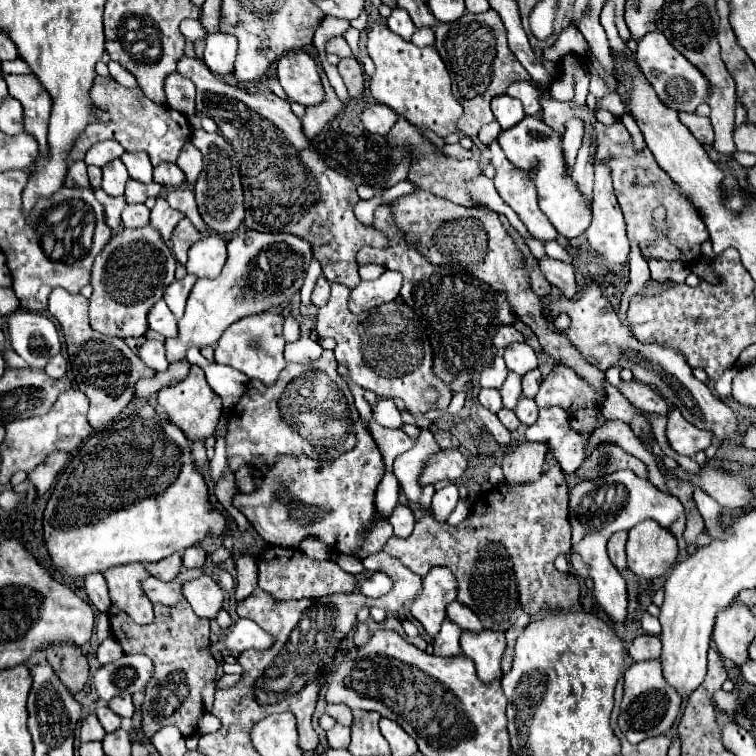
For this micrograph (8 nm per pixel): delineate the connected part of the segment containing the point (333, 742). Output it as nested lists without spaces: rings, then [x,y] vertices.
[[[336,724],[334,728],[326,730],[326,738],[328,738],[328,746],[330,748],[348,748],[350,744],[350,728]]]

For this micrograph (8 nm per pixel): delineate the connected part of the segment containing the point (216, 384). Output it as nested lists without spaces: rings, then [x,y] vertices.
[[[190,348],[188,350],[188,362],[190,364],[198,364],[208,378],[208,384],[212,386],[212,390],[222,398],[224,402],[224,410],[230,412],[232,406],[238,402],[238,398],[244,394],[246,384],[248,384],[248,376],[228,368],[228,366],[220,366],[216,362],[208,362],[198,348]]]

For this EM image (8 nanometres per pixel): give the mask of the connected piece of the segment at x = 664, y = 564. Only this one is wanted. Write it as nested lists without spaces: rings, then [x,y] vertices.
[[[644,520],[628,532],[626,556],[628,556],[628,568],[634,574],[638,574],[642,578],[658,578],[658,576],[666,574],[672,568],[672,564],[676,562],[678,544],[670,530],[658,526],[654,520]]]

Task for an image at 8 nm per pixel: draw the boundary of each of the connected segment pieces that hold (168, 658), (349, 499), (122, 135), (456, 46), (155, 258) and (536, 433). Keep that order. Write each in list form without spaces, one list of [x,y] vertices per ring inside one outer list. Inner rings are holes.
[[[184,600],[176,608],[154,604],[154,622],[148,626],[136,624],[132,618],[122,614],[118,608],[110,608],[112,636],[122,644],[126,654],[146,654],[156,670],[146,686],[146,698],[142,704],[142,732],[152,738],[164,726],[176,726],[182,736],[196,734],[196,724],[204,712],[202,688],[216,680],[216,660],[208,652],[210,644],[210,622],[190,610]]]
[[[356,422],[356,446],[354,450],[342,454],[340,458],[332,462],[324,460],[312,460],[308,456],[282,456],[274,466],[270,466],[268,474],[264,476],[260,488],[252,494],[236,494],[232,504],[250,520],[254,530],[272,546],[288,546],[298,548],[300,542],[306,536],[318,536],[324,544],[330,546],[332,552],[342,554],[354,554],[358,558],[366,558],[368,554],[376,554],[384,548],[388,538],[394,536],[392,526],[388,520],[376,520],[372,522],[376,510],[374,510],[374,492],[384,476],[384,462],[382,454],[370,436],[370,432],[364,428],[364,424]]]
[[[96,76],[94,86],[90,90],[90,98],[92,98],[94,106],[98,106],[110,114],[110,122],[108,124],[90,124],[82,132],[82,136],[78,138],[78,142],[74,144],[74,148],[70,152],[70,160],[74,160],[74,162],[82,160],[84,154],[88,152],[88,148],[94,146],[96,142],[116,140],[122,144],[122,148],[126,152],[146,152],[150,156],[152,166],[158,166],[160,162],[176,162],[182,146],[192,136],[186,116],[182,116],[176,110],[170,110],[168,106],[158,106],[158,104],[150,102],[142,94],[140,88],[134,88],[134,90],[124,88],[110,76]]]
[[[488,10],[484,14],[464,14],[456,22],[450,24],[438,24],[436,28],[436,42],[438,42],[438,54],[442,62],[448,68],[448,74],[452,78],[452,92],[456,100],[462,104],[464,114],[458,120],[458,130],[468,134],[470,138],[476,138],[478,130],[494,120],[494,114],[490,110],[490,100],[494,96],[506,94],[506,88],[516,80],[530,82],[528,72],[522,68],[522,64],[514,58],[506,44],[506,32],[504,24],[498,16],[498,12]]]
[[[150,224],[112,236],[92,266],[92,296],[90,296],[90,326],[106,336],[126,338],[144,336],[148,330],[148,310],[162,298],[164,290],[174,280],[176,258]]]
[[[542,408],[538,420],[526,430],[526,440],[548,444],[554,460],[566,474],[576,472],[586,458],[584,446],[588,438],[570,430],[568,412],[562,408]]]

